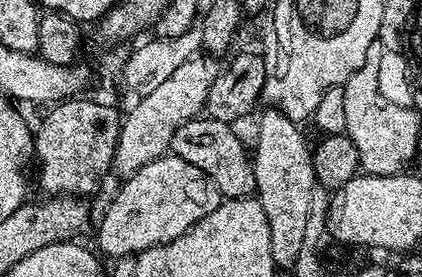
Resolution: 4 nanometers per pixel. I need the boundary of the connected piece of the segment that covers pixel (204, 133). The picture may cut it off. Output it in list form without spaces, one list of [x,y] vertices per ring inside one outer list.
[[[202,115],[192,121],[183,123],[175,131],[171,146],[172,156],[187,159],[187,163],[199,167],[213,180],[213,188],[218,189],[222,198],[252,197],[256,194],[256,177],[250,150],[245,150],[241,137],[232,124],[217,122],[215,119]]]

